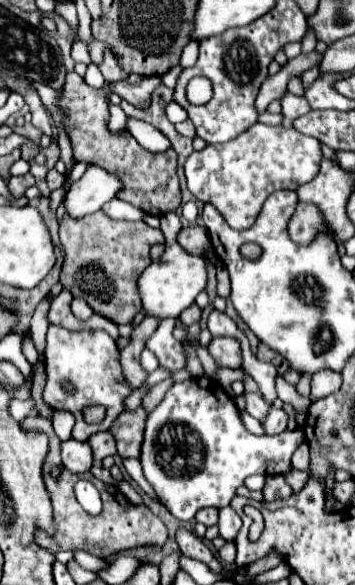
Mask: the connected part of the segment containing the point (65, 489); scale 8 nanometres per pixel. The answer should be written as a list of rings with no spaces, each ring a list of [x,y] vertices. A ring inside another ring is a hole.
[[[29,416],[21,422],[21,426],[25,430],[41,430],[49,436],[49,452],[47,458],[43,462],[43,480],[45,480],[45,488],[49,492],[49,498],[53,502],[53,518],[55,518],[55,536],[53,538],[43,538],[39,540],[39,544],[43,544],[43,548],[47,548],[49,552],[57,554],[59,550],[85,550],[93,556],[99,558],[111,558],[113,554],[121,552],[121,550],[131,550],[131,548],[139,548],[139,546],[163,546],[167,540],[167,528],[165,524],[147,508],[147,506],[135,506],[129,500],[125,500],[125,496],[121,494],[121,490],[117,486],[107,486],[101,480],[97,480],[91,472],[85,474],[73,474],[69,470],[63,468],[63,474],[59,480],[53,480],[49,476],[49,468],[55,462],[61,462],[59,450],[61,450],[61,440],[57,438],[57,434],[53,432],[51,420],[43,418],[43,416]],[[81,478],[87,478],[89,482],[93,482],[97,486],[97,490],[103,490],[103,512],[99,516],[91,516],[87,514],[79,502],[75,500],[73,494],[73,484]]]

